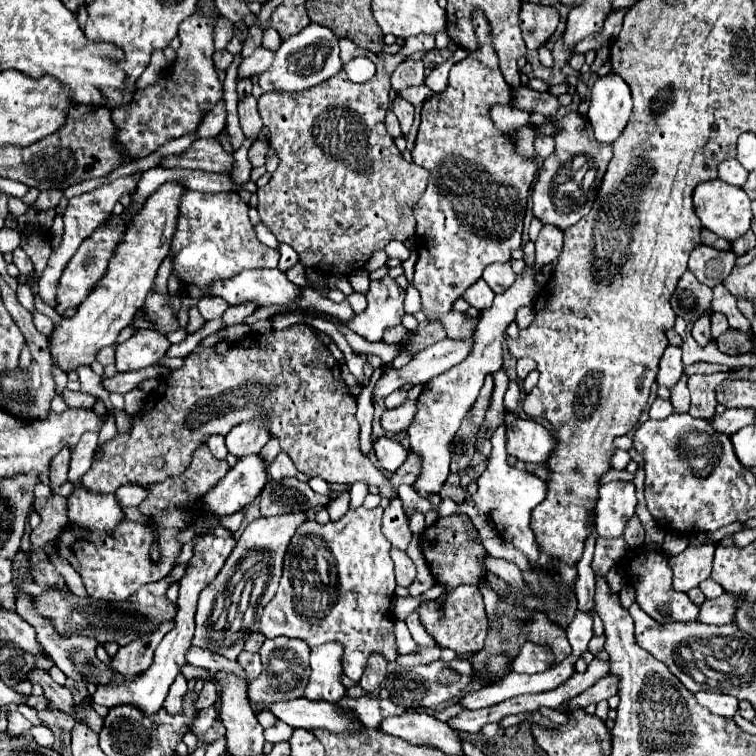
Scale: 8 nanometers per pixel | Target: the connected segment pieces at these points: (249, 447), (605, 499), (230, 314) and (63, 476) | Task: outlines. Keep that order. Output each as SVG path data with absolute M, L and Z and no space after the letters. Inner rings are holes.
M263 421L243 423L235 429L231 429L229 435L225 437L227 451L231 455L235 455L237 459L247 457L247 455L257 455L265 447L267 441L269 441L269 433L267 433Z
M613 481L599 489L595 507L595 529L603 537L621 537L627 519L635 513L635 485Z
M245 301L241 305L235 305L235 307L229 307L223 315L225 319L225 325L237 325L237 323L243 323L245 317L249 317L259 305L255 305L255 301Z
M61 449L53 461L51 461L51 469L49 469L49 477L51 477L51 489L67 483L67 471L69 471L69 461L71 461L71 449Z

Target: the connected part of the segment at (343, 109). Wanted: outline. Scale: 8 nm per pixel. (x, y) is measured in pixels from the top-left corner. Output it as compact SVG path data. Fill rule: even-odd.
M343 37L343 39L341 39L341 61L351 61L353 57L367 57L367 59L371 59L371 61L377 65L375 77L369 79L369 81L365 81L365 83L351 83L351 81L347 79L345 71L339 71L335 77L331 77L331 79L323 81L321 85L311 87L311 89L307 89L307 91L303 91L303 93L293 93L293 95L289 95L289 93L273 93L273 91L271 91L271 93L261 95L261 99L259 99L259 115L261 115L263 123L269 127L269 131L271 131L269 145L277 151L277 155L279 155L279 159L281 159L279 167L277 167L275 173L271 175L271 181L269 181L265 187L261 187L261 189L257 191L257 195L259 195L259 207L257 207L259 217L261 217L261 221L265 223L265 227L277 237L279 243L287 243L287 245L291 245L291 247L297 251L301 265L305 265L307 269L315 269L315 271L319 271L319 273L323 273L323 275L343 275L343 277L347 277L347 273L355 273L357 269L363 269L365 263L369 261L369 257L373 255L373 251L385 249L385 245L387 245L389 241L393 241L393 239L405 241L407 237L413 237L413 235L415 235L413 205L417 203L417 199L419 199L421 193L425 191L425 187L427 187L427 177L429 177L429 173L427 173L425 169L417 167L415 163L407 163L407 161L401 157L399 149L397 149L395 143L393 143L393 137L385 131L385 113L387 113L389 103L391 103L391 99L389 99L391 81L389 81L389 79L391 79L391 73L395 71L395 67L405 59L405 55L401 55L401 53L397 53L397 55L371 53L371 51L359 49L351 39Z

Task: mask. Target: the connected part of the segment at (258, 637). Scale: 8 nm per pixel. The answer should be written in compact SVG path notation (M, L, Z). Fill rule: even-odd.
M251 633L251 635L247 637L247 641L245 641L243 649L245 649L245 651L251 651L251 653L257 653L257 651L261 649L263 641L265 641L265 637L263 637L261 633Z

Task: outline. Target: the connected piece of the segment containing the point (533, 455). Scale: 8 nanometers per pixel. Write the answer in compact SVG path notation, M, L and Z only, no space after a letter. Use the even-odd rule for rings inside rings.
M535 421L505 423L507 429L507 453L525 463L545 463L555 449L555 439L549 429Z

